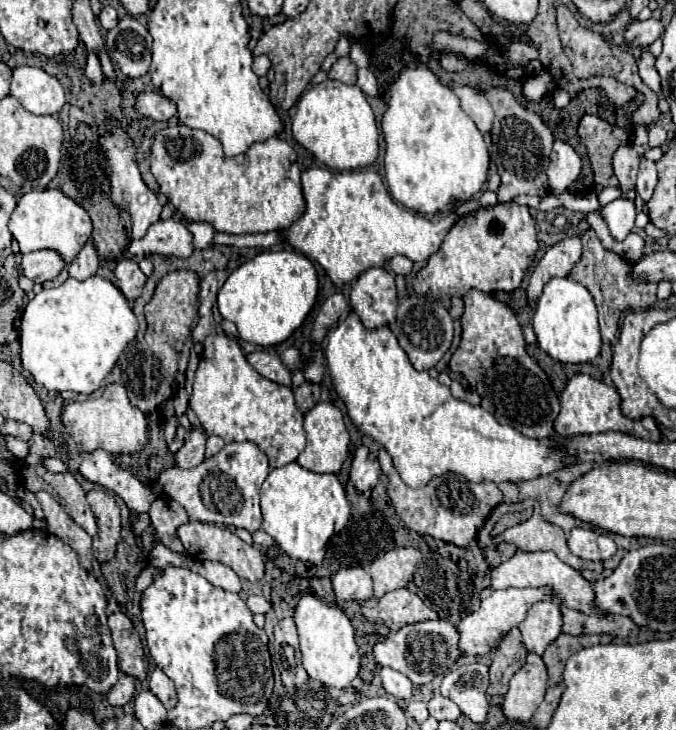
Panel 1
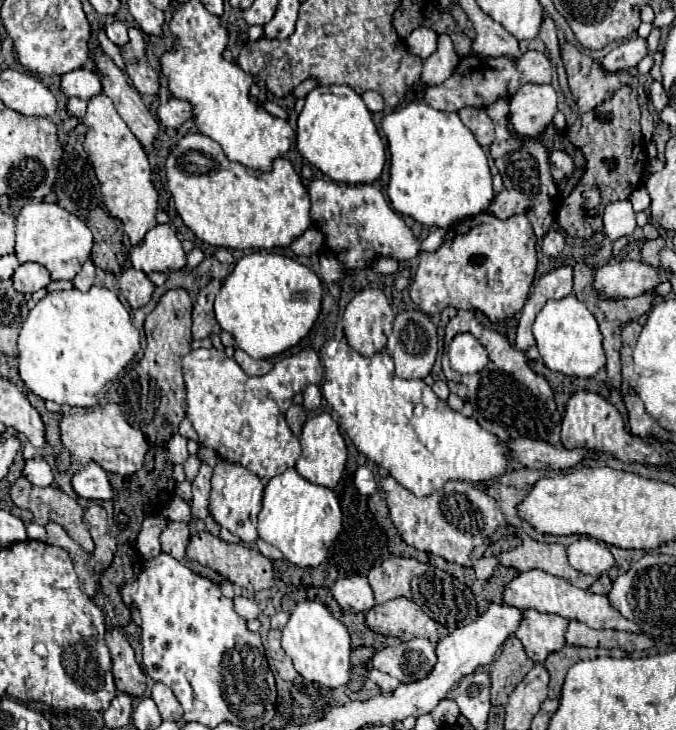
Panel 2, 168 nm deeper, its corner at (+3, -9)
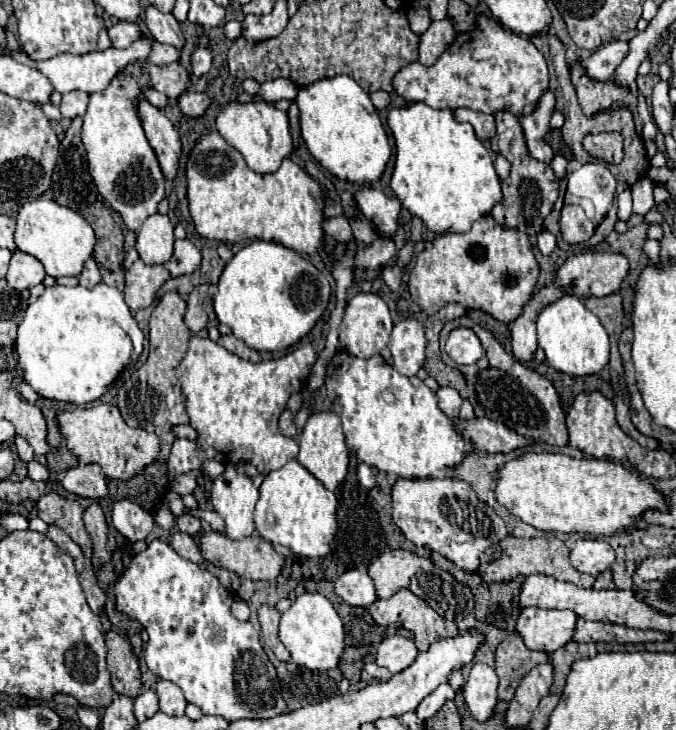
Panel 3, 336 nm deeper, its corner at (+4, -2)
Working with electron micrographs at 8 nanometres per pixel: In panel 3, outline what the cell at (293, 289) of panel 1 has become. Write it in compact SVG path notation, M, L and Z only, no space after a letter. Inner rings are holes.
M253 241L243 247L223 269L213 297L217 319L231 327L251 349L277 351L297 343L323 315L331 297L325 275L297 251L279 243Z

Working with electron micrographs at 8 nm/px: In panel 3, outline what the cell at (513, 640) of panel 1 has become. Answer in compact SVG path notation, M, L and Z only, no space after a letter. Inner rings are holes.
M509 633L503 643L499 643L495 653L495 671L499 675L499 699L511 701L515 687L521 677L525 677L533 667L547 661L541 651L529 651L517 633Z

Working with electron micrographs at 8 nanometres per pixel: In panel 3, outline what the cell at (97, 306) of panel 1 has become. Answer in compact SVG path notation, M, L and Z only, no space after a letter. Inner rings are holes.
M55 283L53 287L47 287L43 295L39 295L39 299L27 307L25 319L19 325L15 345L23 379L41 397L85 405L99 399L107 391L107 385L119 375L119 371L127 363L139 359L143 351L143 339L143 331L137 327L137 321L133 319L123 299L123 293L117 287L99 283L93 289L85 289L81 285L63 287Z

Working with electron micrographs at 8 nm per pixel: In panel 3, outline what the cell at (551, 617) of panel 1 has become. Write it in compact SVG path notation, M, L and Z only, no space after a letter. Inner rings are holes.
M525 607L517 619L517 633L529 649L553 653L571 641L575 621L573 611Z

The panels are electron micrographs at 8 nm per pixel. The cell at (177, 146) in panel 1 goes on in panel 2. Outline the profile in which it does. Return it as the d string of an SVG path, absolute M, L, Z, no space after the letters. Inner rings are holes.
M186 134L166 160L166 176L180 218L198 240L210 246L288 248L312 224L308 190L288 158L278 158L270 172L260 172L228 160L212 138Z

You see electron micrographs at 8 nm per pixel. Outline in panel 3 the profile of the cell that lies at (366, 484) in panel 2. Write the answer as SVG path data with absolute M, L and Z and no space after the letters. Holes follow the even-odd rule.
M365 463L357 465L357 479L359 479L359 485L363 489L375 487L375 471L369 465L365 465Z

